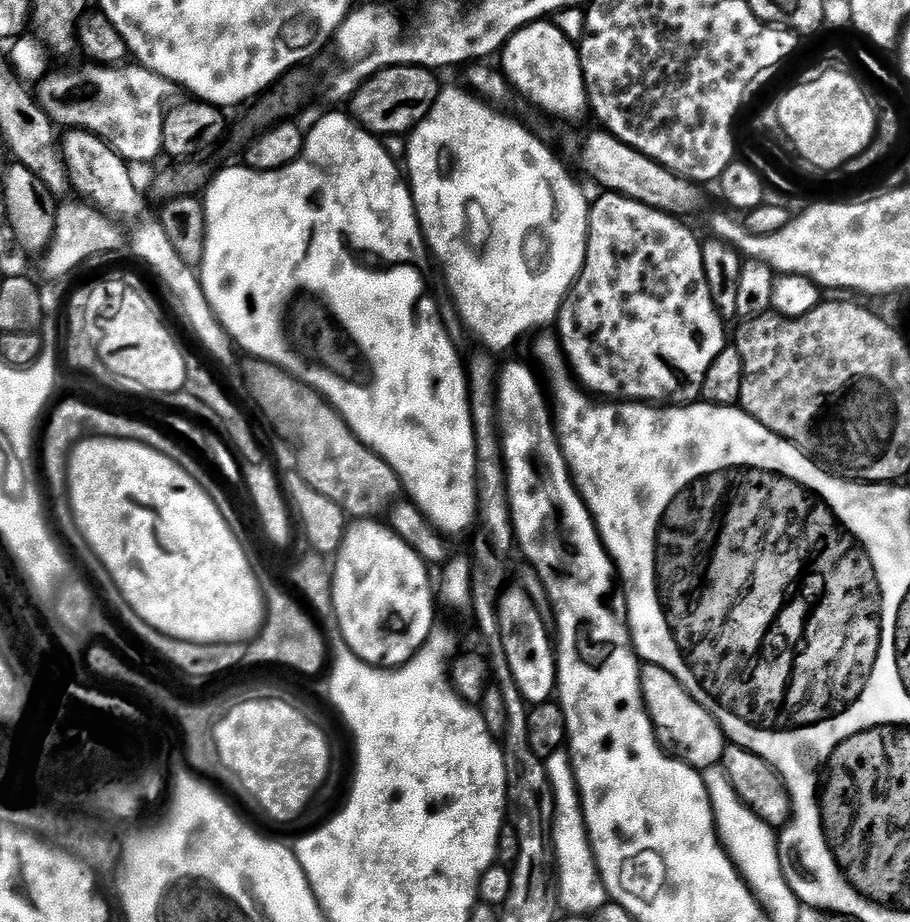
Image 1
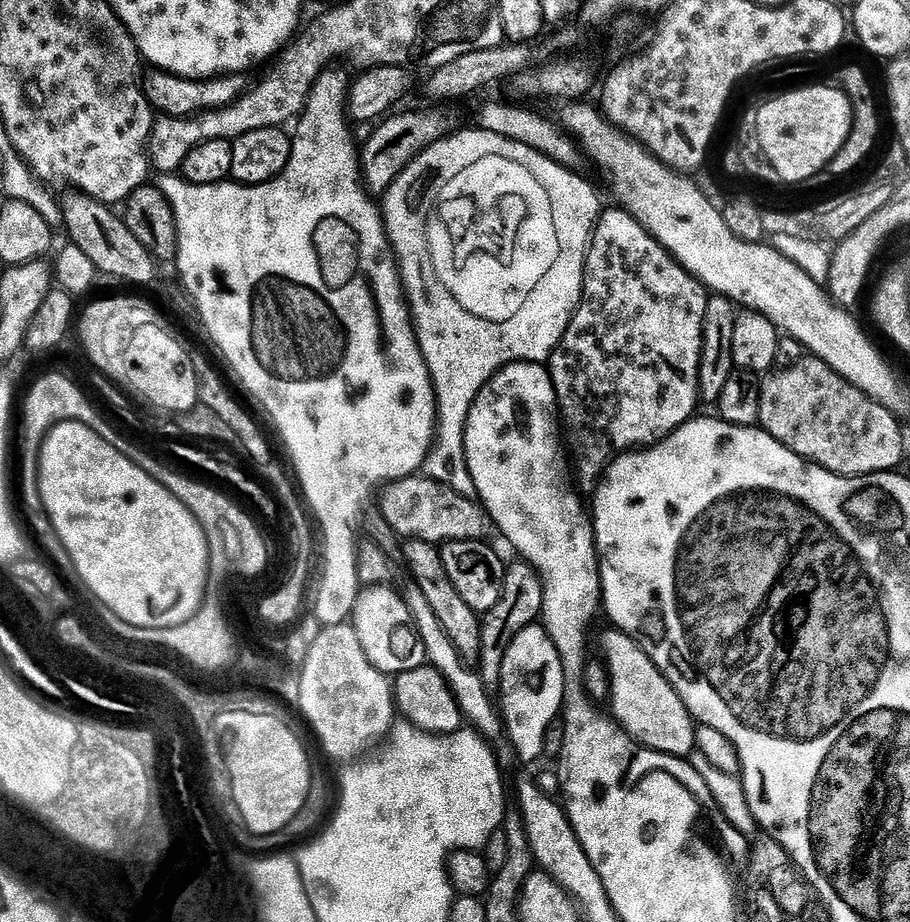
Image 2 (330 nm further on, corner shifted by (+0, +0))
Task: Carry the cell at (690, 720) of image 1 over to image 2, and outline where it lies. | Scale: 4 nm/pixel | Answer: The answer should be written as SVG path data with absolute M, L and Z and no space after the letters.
M611 630L604 636L604 660L608 663L608 672L612 675L612 708L615 719L621 728L639 742L643 747L653 752L664 752L667 756L688 758L693 755L696 747L697 725L692 719L692 713L682 702L680 695L672 689L672 684L660 672L660 667L647 656L639 643L627 632Z

